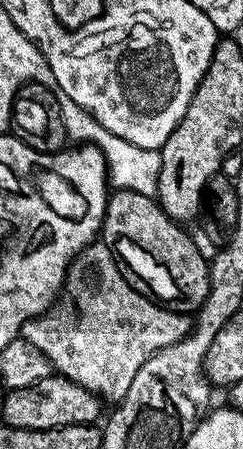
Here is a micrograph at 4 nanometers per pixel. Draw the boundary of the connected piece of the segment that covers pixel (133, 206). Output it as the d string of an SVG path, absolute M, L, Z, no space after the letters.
M113 189L108 195L108 211L104 213L102 227L104 245L112 247L118 272L139 294L155 299L161 306L179 314L195 315L210 292L210 263L202 258L194 246L189 231L167 214L159 201L150 195L140 195L130 190Z

